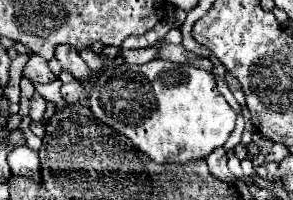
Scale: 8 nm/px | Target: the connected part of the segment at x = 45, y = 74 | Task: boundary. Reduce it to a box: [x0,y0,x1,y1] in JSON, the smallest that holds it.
[24,54,56,82]

